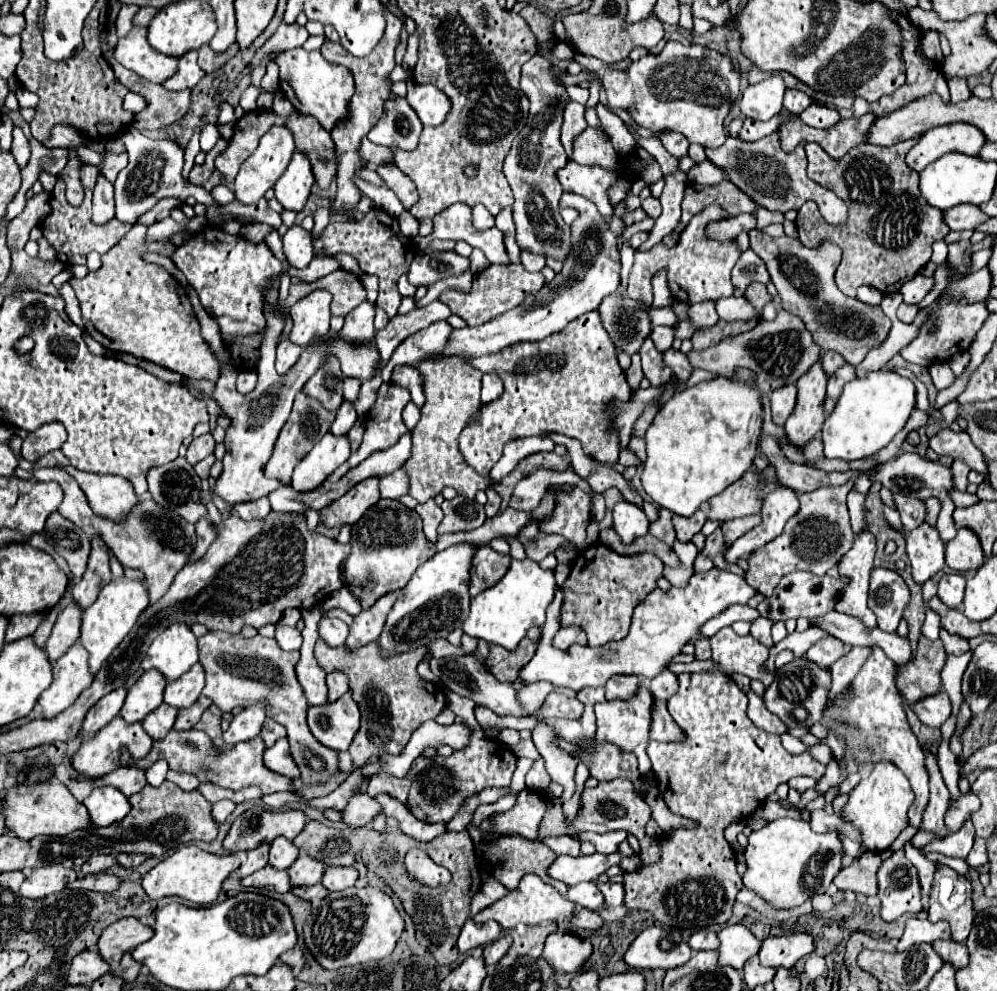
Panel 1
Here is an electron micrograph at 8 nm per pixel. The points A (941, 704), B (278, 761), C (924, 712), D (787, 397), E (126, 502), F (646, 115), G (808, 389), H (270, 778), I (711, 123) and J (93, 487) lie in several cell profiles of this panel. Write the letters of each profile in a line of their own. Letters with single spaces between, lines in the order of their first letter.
A C
B
D
E J
F I
G
H

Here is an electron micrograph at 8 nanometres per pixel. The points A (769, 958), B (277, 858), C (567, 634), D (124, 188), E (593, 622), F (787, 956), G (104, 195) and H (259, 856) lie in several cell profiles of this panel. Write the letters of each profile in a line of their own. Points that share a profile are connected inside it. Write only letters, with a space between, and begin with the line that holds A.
A F
B
C
D
E
G
H

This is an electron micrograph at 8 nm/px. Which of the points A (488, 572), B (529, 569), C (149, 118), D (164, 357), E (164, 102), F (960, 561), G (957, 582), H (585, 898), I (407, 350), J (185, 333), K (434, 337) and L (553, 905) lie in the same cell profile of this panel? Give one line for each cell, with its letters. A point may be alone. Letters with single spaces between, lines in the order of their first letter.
A
B
C E
D J
F
G
H
I K
L

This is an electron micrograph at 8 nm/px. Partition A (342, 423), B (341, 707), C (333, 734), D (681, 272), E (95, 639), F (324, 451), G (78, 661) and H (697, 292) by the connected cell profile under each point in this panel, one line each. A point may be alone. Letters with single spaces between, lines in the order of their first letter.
A
B C
D H
E
F
G

